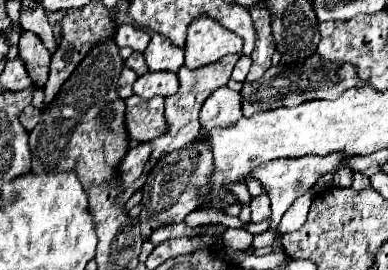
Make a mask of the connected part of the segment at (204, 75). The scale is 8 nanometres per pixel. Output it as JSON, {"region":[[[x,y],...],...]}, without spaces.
{"region":[[[228,55],[228,57],[224,57],[224,59],[216,61],[216,63],[210,63],[210,65],[200,67],[200,69],[196,69],[196,71],[192,71],[192,69],[188,69],[188,67],[182,67],[182,69],[178,71],[180,89],[178,89],[176,95],[166,97],[166,121],[168,121],[170,129],[168,129],[162,137],[150,141],[152,147],[154,147],[154,153],[152,153],[152,159],[148,161],[146,169],[148,169],[154,161],[158,161],[160,157],[164,157],[166,153],[176,151],[176,149],[184,147],[186,143],[190,143],[192,139],[198,137],[198,133],[200,133],[200,119],[198,119],[198,115],[200,115],[202,103],[210,97],[210,93],[214,93],[216,89],[224,87],[224,85],[230,81],[230,73],[232,73],[232,69],[234,69],[234,65],[236,65],[238,59],[240,59],[240,55]]]}

